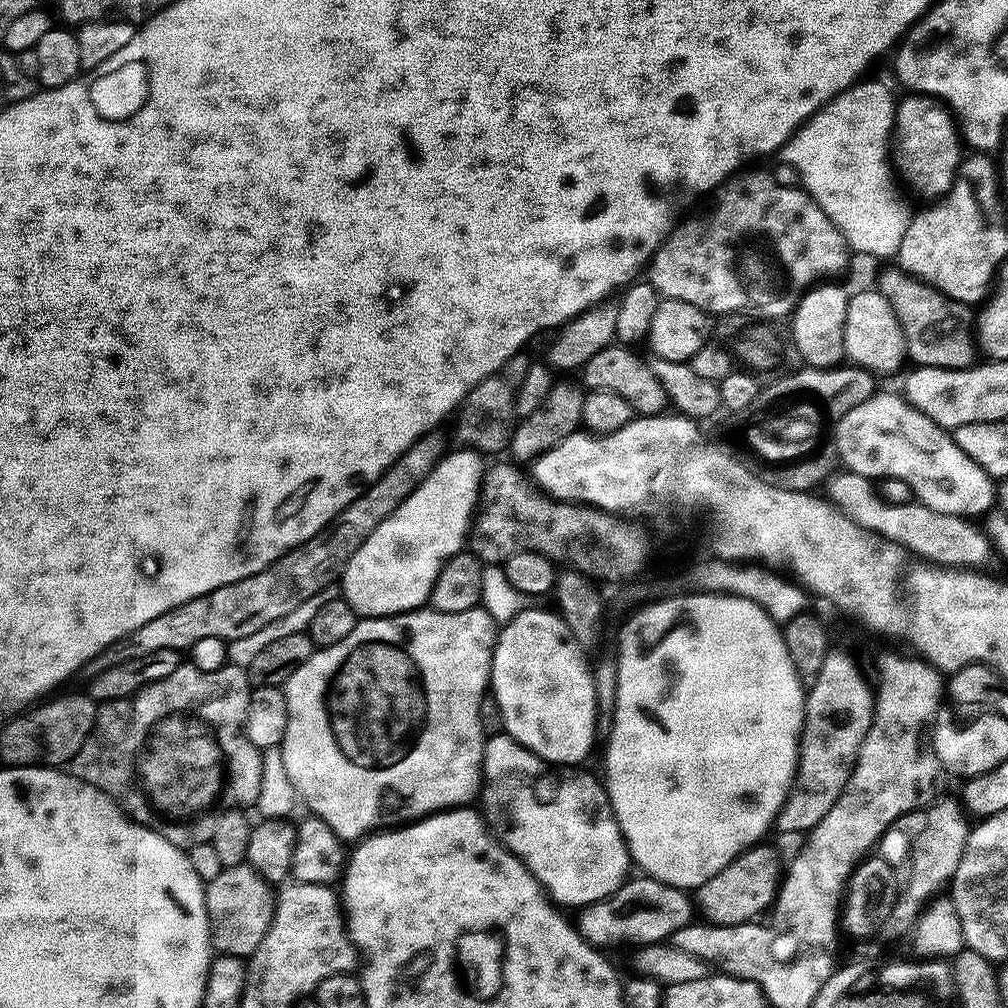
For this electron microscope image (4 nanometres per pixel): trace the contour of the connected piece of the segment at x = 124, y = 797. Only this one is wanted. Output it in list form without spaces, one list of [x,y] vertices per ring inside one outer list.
[[[182,662],[174,670],[174,674],[166,674],[166,678],[156,680],[153,684],[145,684],[133,696],[127,696],[121,700],[103,701],[96,709],[94,726],[90,730],[86,742],[82,742],[82,750],[78,750],[78,754],[74,754],[74,758],[70,762],[70,771],[82,782],[102,790],[136,823],[154,830],[159,836],[166,838],[166,842],[185,850],[199,844],[209,843],[212,838],[212,829],[206,826],[209,821],[219,816],[221,812],[251,809],[262,790],[262,762],[264,758],[261,749],[256,748],[254,742],[250,742],[250,738],[244,733],[244,723],[250,706],[252,689],[253,685],[249,681],[247,671],[233,664],[227,663],[218,670],[207,672],[206,670],[198,670],[191,662]]]

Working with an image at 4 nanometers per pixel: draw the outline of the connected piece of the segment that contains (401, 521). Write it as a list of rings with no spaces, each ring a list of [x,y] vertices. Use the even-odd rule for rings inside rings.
[[[469,448],[458,450],[447,453],[422,486],[351,556],[340,578],[340,590],[357,615],[393,616],[423,607],[442,566],[463,549],[486,464],[481,453]]]

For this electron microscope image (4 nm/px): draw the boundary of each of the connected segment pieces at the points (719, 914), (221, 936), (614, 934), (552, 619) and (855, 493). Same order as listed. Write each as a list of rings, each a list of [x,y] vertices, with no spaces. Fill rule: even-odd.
[[[761,842],[755,848],[748,849],[726,870],[718,870],[714,878],[710,878],[701,888],[695,889],[694,904],[707,923],[713,924],[747,924],[757,919],[759,912],[769,910],[773,902],[777,899],[778,891],[782,883],[782,864],[780,868],[780,856],[772,848],[767,848],[767,843]]]
[[[245,862],[233,868],[224,868],[214,882],[204,889],[204,901],[208,911],[208,929],[212,931],[213,949],[221,956],[251,958],[258,950],[262,938],[272,925],[276,913],[277,893],[251,864]]]
[[[651,876],[637,877],[637,880],[625,880],[613,896],[579,909],[580,917],[574,920],[574,927],[586,943],[600,950],[608,950],[611,944],[659,944],[667,941],[673,932],[693,923],[694,904],[685,889],[672,888]]]
[[[529,606],[499,629],[496,648],[492,651],[490,692],[502,710],[504,732],[523,748],[529,748],[541,760],[555,766],[576,764],[587,758],[598,737],[598,691],[584,657],[585,649],[569,635],[563,619],[552,612]]]
[[[841,471],[827,481],[827,499],[845,512],[856,524],[903,545],[915,557],[926,562],[943,564],[954,568],[980,566],[990,544],[983,531],[975,532],[968,528],[969,521],[962,516],[951,516],[935,512],[925,504],[913,502],[910,504],[887,504],[877,494],[874,484],[869,477],[850,472]],[[841,475],[841,476],[840,476]]]

